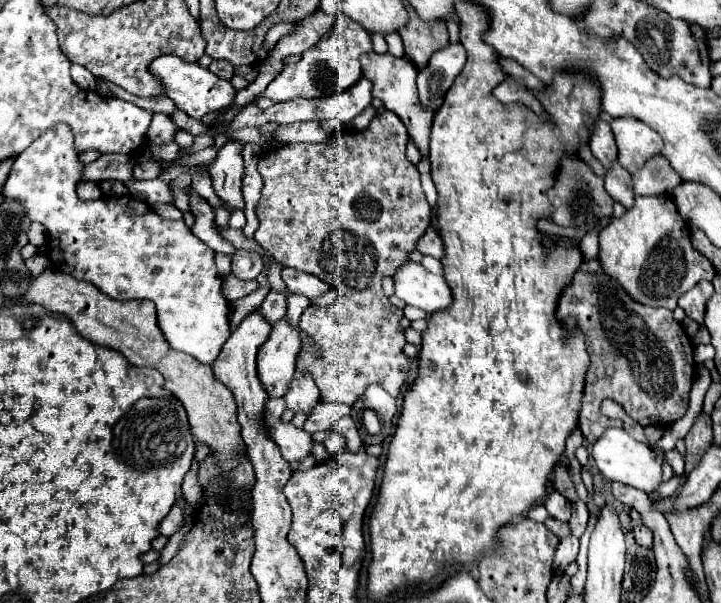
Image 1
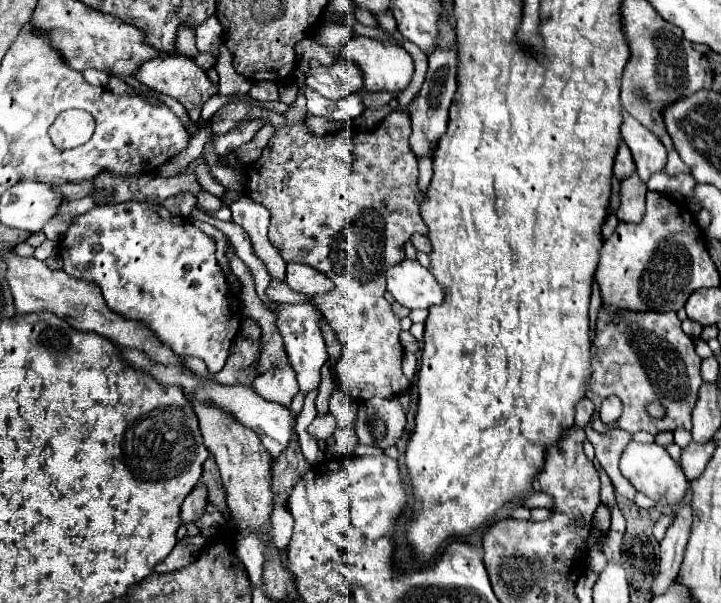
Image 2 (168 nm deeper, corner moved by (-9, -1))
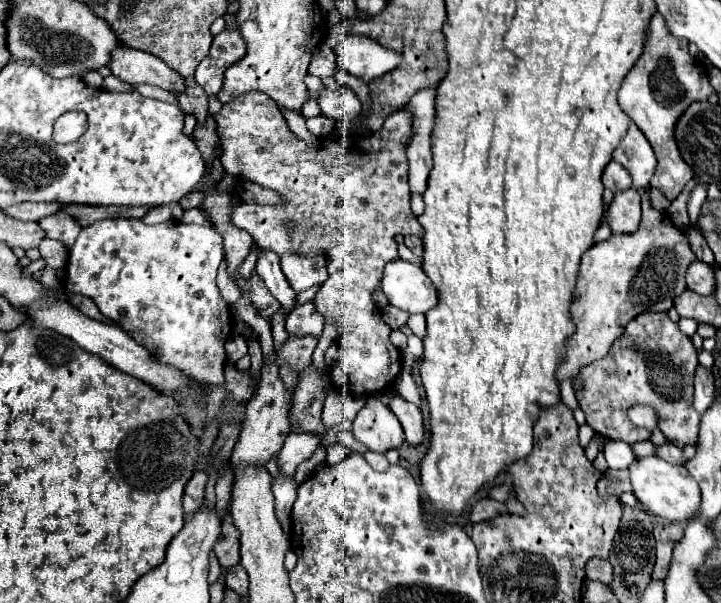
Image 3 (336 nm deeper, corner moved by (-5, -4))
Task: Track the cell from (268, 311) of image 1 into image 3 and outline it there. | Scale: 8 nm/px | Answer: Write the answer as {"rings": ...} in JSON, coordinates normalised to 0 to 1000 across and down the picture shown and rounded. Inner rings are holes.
{"rings":[[[436,501],[411,507],[397,527],[397,547],[402,557],[444,557],[449,527],[441,521]]]}

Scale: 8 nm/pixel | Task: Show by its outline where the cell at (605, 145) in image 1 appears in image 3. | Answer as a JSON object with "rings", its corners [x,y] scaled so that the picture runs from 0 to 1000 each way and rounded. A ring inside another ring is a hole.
{"rings":[[[849,265],[849,269],[838,279],[835,305],[838,305],[838,312],[846,312],[849,318],[860,318],[860,315],[877,308],[877,299],[874,299],[871,292],[874,292],[874,289],[871,289],[860,272],[854,272],[854,269]]]}

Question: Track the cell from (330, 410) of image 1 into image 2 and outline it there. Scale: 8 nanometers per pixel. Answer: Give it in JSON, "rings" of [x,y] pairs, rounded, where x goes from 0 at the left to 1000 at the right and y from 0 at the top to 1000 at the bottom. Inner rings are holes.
{"rings":[[[452,685],[447,692],[438,692],[430,708],[427,708],[427,718],[436,725],[436,728],[455,728],[463,721],[466,715],[466,692],[460,685]]]}

